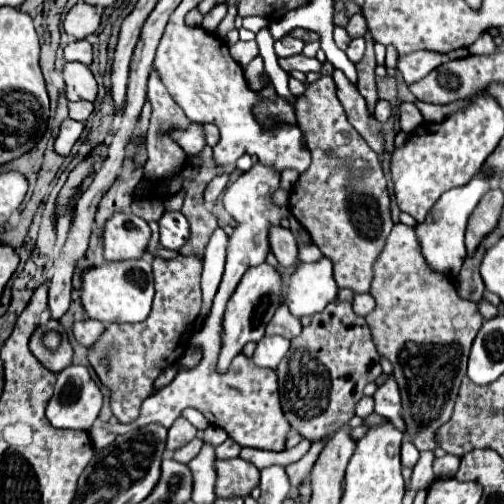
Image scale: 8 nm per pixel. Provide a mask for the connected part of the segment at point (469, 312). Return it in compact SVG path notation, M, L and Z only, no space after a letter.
M396 224L386 240L384 250L380 252L374 264L374 278L370 294L376 300L376 308L364 316L366 324L372 330L372 340L378 354L388 358L394 366L394 378L402 394L402 418L406 424L406 440L412 442L420 452L436 448L436 430L446 424L452 416L452 408L458 396L462 378L466 376L466 362L472 348L472 340L480 330L484 318L478 312L478 306L470 300L462 300L456 294L456 288L448 276L434 274L420 254L420 244L416 240L414 228Z

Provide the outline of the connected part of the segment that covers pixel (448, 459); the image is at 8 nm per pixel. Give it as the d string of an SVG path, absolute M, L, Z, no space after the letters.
M442 456L434 460L434 474L436 480L444 480L444 478L454 478L454 474L458 472L460 466L460 458L458 456Z

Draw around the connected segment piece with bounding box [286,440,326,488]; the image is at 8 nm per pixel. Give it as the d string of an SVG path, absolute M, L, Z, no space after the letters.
M316 440L312 444L312 448L298 462L286 466L286 474L288 474L288 480L290 480L292 488L298 488L300 486L300 480L308 480L310 478L310 470L314 466L320 450L324 448L324 444L326 444L326 440Z

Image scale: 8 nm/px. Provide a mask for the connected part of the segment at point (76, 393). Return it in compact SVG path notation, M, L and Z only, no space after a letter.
M68 366L56 374L54 396L48 402L46 418L54 428L68 428L68 430L90 430L98 412L102 408L102 392L96 382L90 378L90 372L84 366Z

